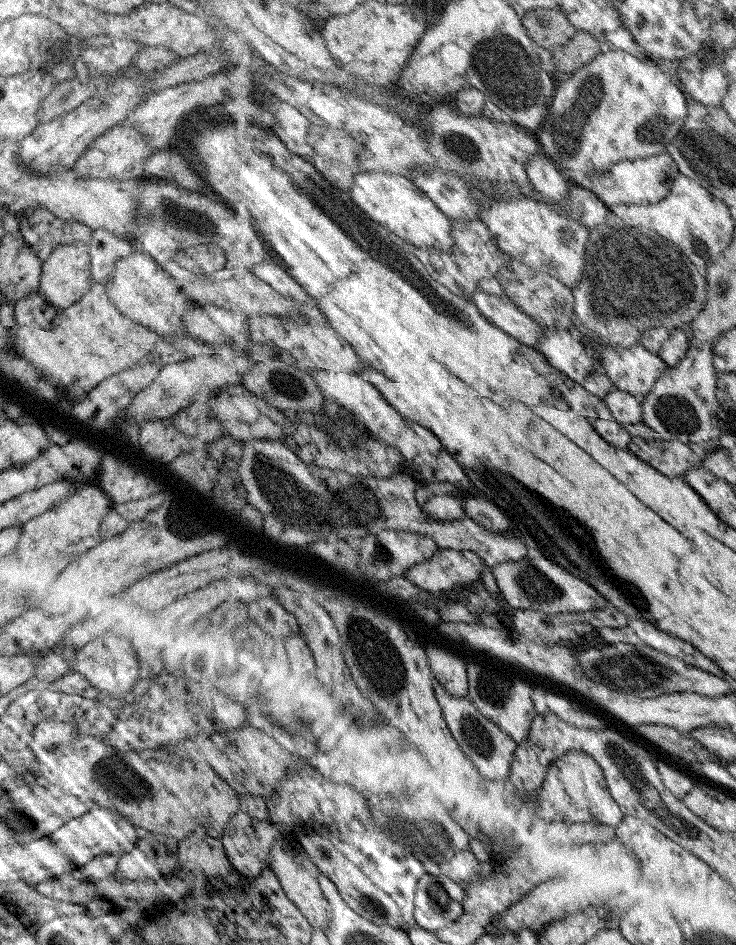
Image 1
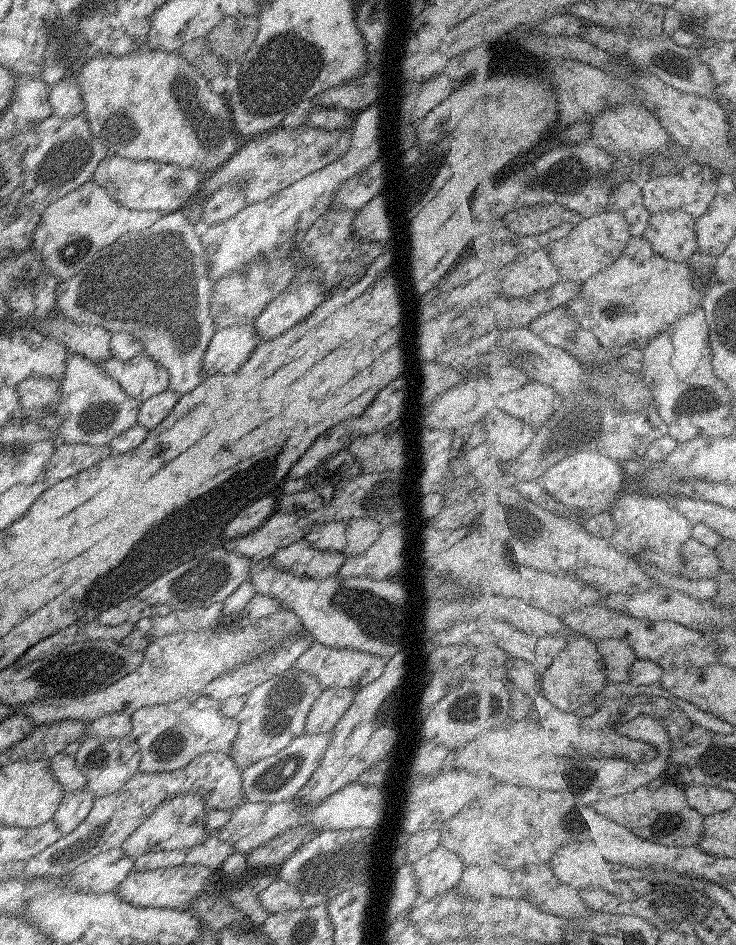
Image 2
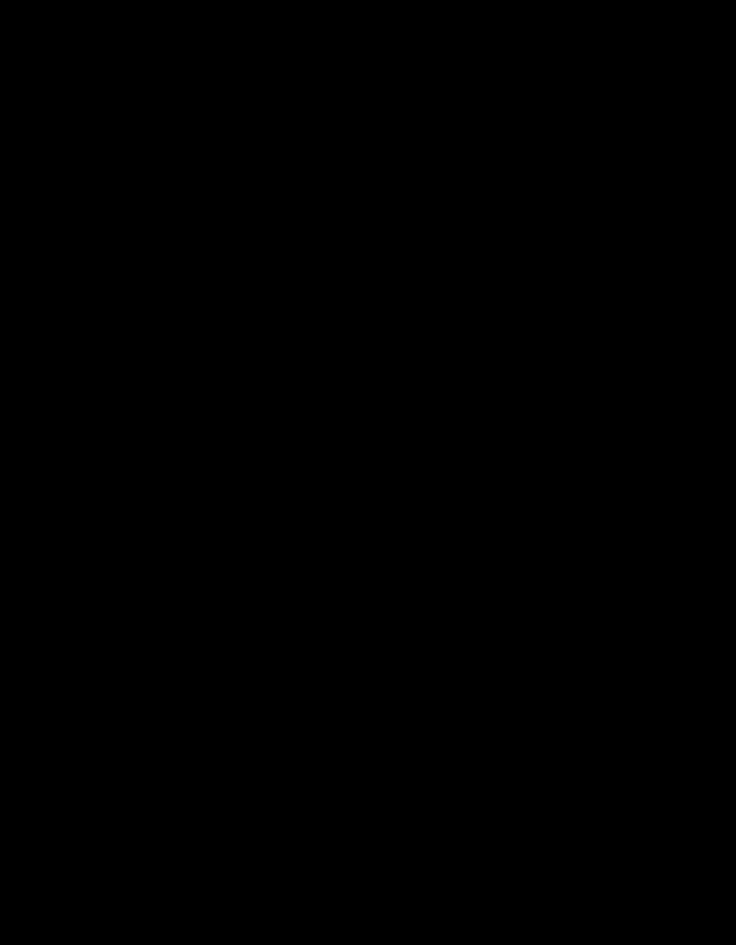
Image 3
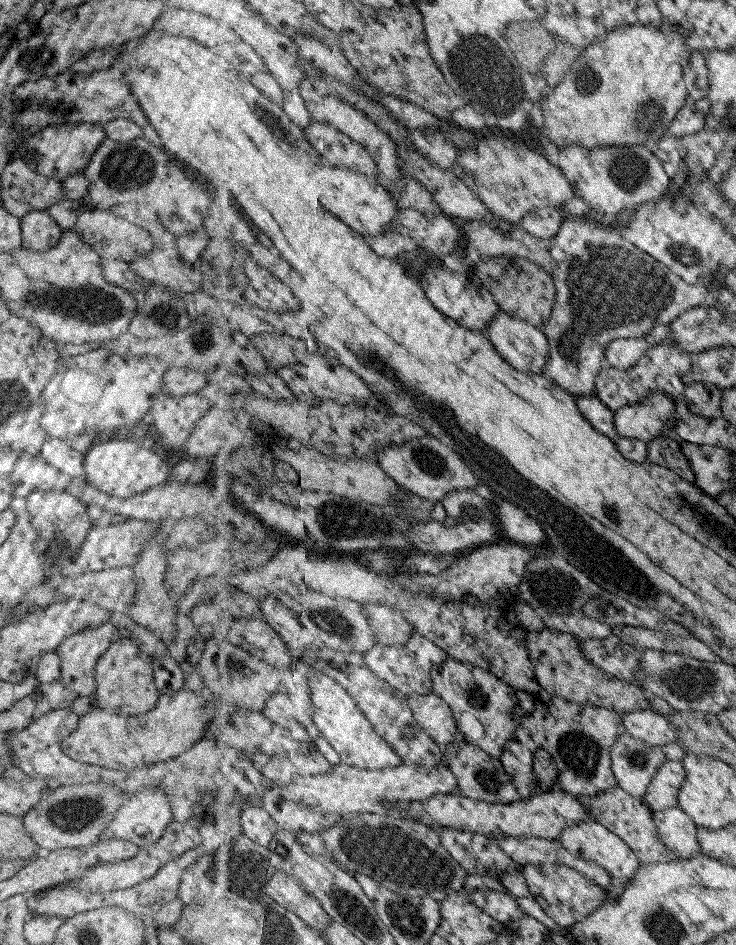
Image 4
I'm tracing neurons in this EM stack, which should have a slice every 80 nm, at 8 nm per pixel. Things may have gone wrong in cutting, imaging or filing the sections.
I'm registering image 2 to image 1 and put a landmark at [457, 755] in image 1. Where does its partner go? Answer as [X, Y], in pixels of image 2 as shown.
[309, 785]

